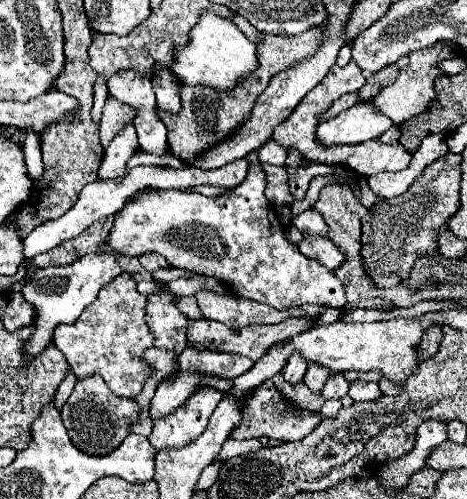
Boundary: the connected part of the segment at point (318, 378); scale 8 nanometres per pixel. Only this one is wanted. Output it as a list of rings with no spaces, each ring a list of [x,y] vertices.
[[[309,364],[303,382],[311,388],[311,392],[321,392],[321,388],[323,388],[327,378],[329,378],[327,368],[323,368],[321,364]]]

